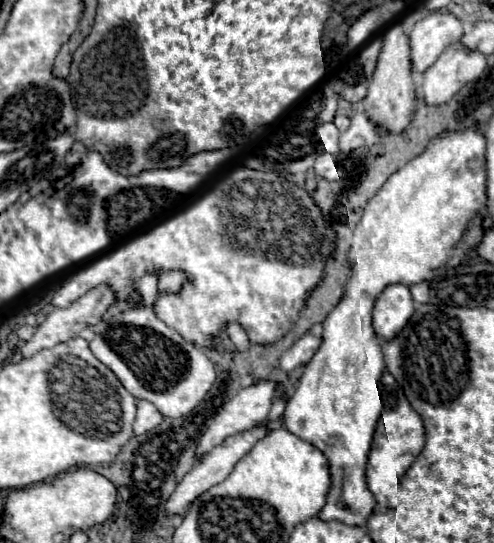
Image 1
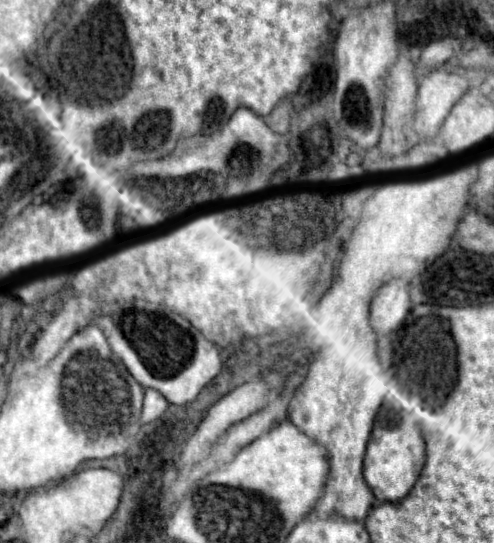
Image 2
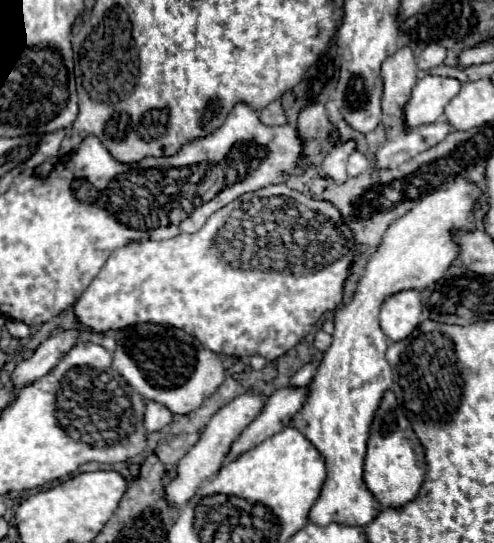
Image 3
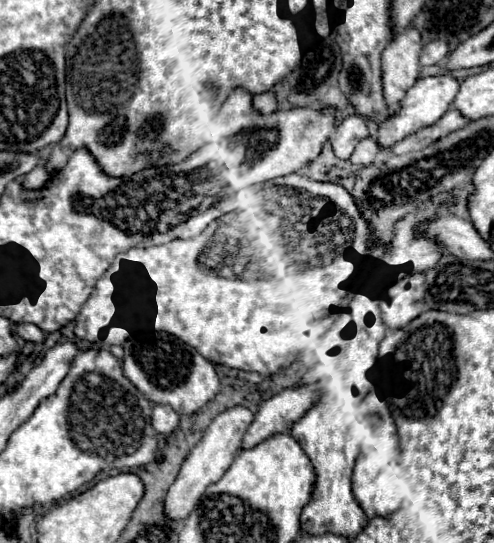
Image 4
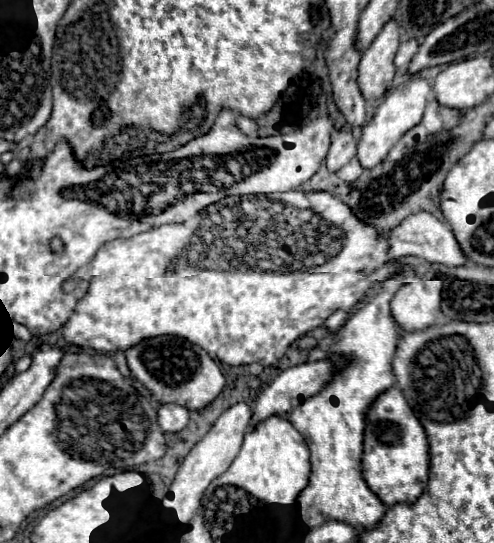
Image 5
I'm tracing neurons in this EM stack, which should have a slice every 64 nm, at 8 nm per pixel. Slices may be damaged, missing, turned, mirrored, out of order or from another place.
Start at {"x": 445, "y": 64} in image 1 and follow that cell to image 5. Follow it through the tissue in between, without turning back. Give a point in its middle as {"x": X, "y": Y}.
{"x": 468, "y": 85}

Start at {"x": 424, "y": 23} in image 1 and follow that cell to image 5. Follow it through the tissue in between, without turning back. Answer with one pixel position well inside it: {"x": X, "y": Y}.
{"x": 403, "y": 108}

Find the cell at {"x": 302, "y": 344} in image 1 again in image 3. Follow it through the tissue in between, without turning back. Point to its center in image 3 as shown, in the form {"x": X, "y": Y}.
{"x": 322, "y": 341}

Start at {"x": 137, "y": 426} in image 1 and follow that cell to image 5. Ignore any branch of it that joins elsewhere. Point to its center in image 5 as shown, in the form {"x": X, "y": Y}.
{"x": 174, "y": 418}

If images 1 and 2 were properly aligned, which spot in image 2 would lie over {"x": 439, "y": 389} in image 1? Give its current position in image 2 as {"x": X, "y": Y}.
{"x": 427, "y": 396}

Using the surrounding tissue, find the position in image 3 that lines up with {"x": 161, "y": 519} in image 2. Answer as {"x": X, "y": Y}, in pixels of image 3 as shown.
{"x": 163, "y": 527}

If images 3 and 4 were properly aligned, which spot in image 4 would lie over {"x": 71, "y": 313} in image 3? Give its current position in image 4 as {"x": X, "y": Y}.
{"x": 79, "y": 318}

